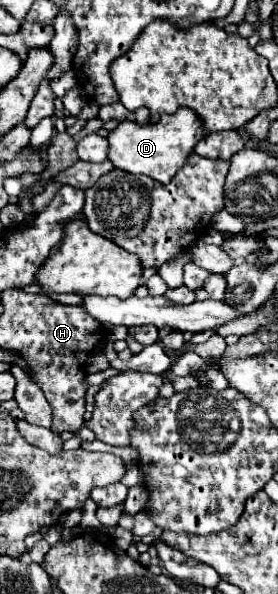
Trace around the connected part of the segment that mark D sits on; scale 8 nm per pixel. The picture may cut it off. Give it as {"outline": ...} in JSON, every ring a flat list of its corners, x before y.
{"outline":[[179,108,175,114,163,114,159,122,133,122,123,120,109,132,109,160,115,168,129,174,147,174,157,182,167,184,179,168,187,162,193,148,205,138,201,118,191,108]]}

